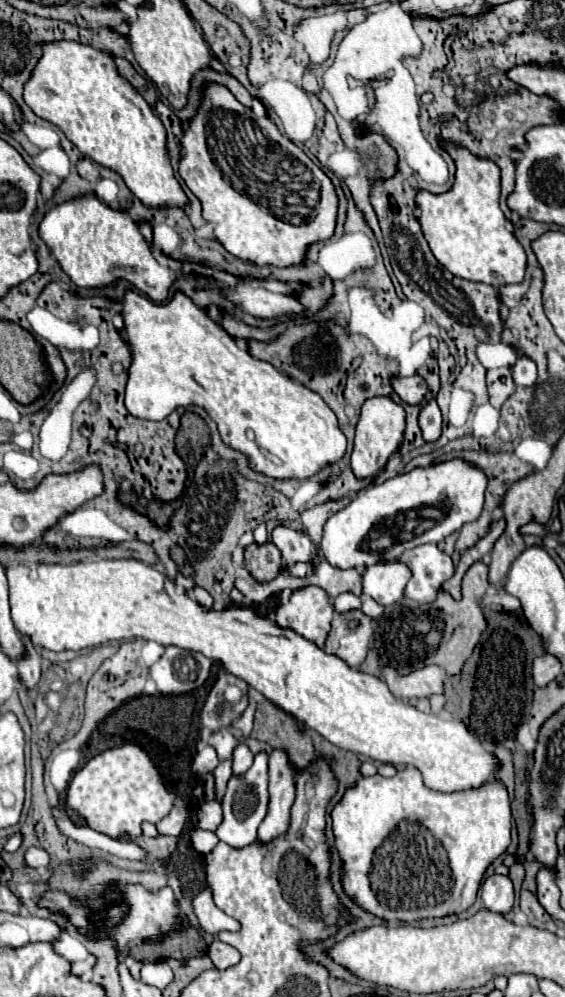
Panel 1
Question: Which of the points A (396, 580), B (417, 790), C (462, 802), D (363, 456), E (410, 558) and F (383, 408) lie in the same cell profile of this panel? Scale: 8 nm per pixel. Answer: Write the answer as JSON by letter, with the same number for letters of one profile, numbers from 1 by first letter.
{"A":1,"B":2,"C":2,"D":3,"E":4,"F":3}

